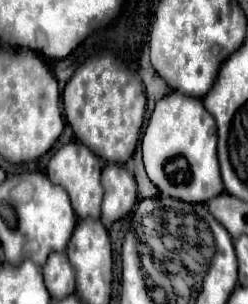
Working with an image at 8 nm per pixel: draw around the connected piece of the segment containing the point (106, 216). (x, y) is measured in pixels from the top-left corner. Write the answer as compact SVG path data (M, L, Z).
M107 164L101 172L105 198L101 206L101 222L105 226L123 218L137 202L135 176L121 164Z

